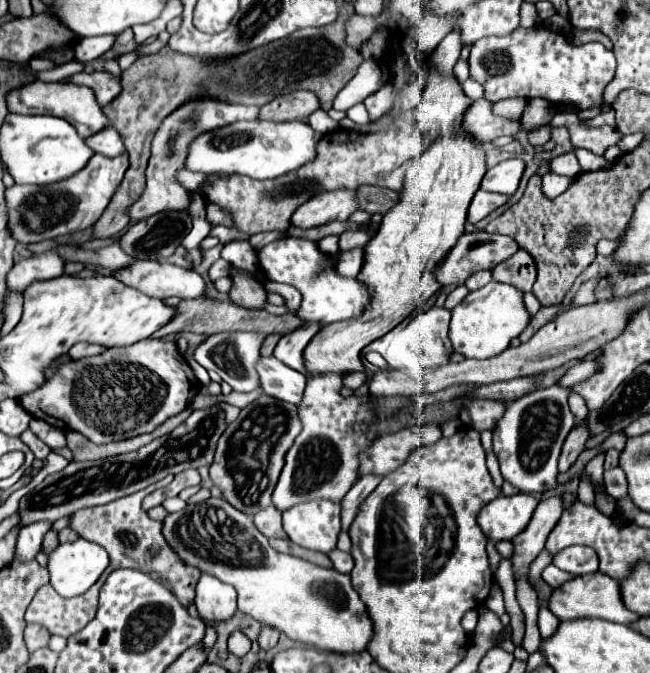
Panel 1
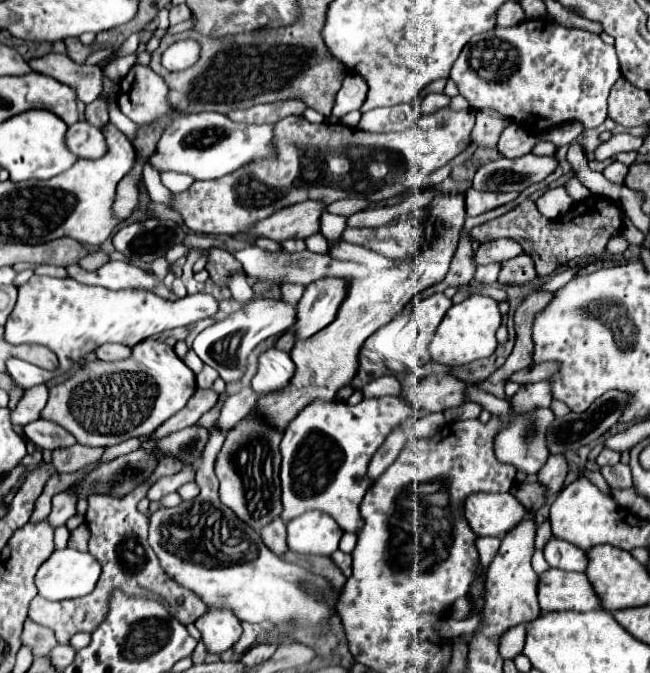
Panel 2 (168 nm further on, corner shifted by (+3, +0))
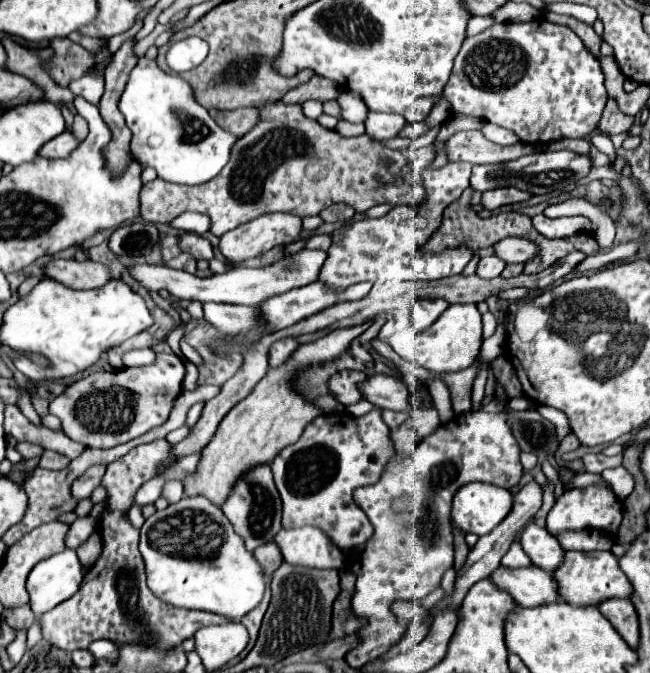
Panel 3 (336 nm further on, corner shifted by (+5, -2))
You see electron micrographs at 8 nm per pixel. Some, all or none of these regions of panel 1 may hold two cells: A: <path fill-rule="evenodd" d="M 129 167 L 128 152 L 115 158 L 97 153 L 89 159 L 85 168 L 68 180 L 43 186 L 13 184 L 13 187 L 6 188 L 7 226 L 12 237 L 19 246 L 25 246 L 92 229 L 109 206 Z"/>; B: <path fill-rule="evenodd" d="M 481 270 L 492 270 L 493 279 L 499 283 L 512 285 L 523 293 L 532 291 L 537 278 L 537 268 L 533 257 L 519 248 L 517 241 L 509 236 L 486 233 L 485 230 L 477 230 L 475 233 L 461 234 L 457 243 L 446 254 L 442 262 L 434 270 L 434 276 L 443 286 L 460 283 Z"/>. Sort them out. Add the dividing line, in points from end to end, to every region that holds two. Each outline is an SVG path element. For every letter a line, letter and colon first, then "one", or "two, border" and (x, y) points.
A: one
B: two, border (520, 248), (505, 259), (491, 269)

